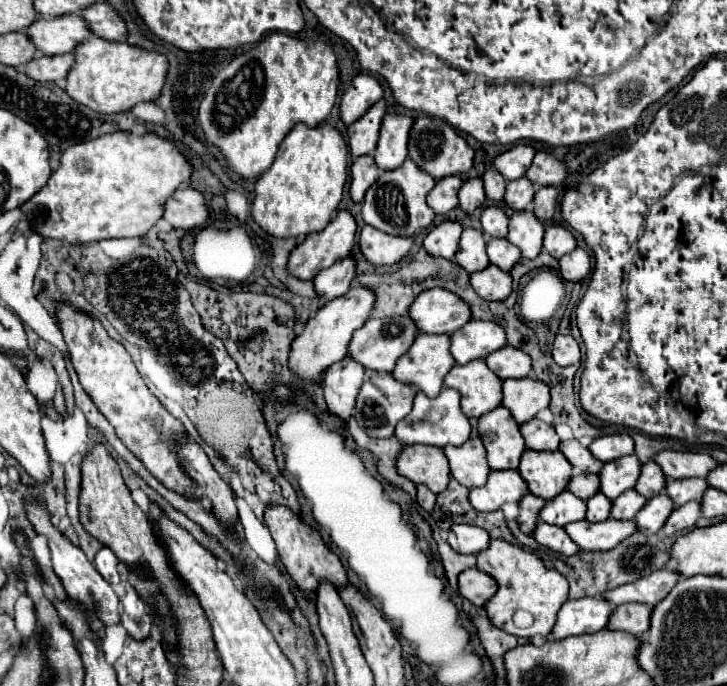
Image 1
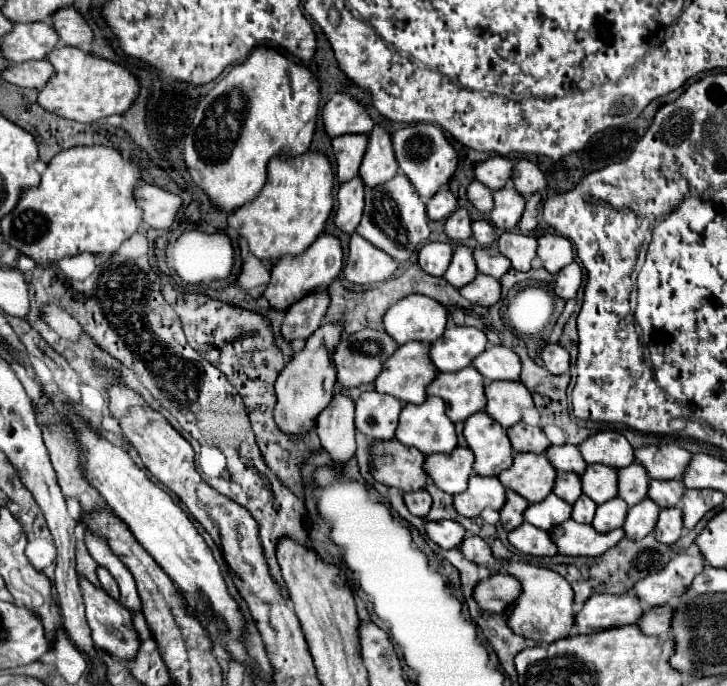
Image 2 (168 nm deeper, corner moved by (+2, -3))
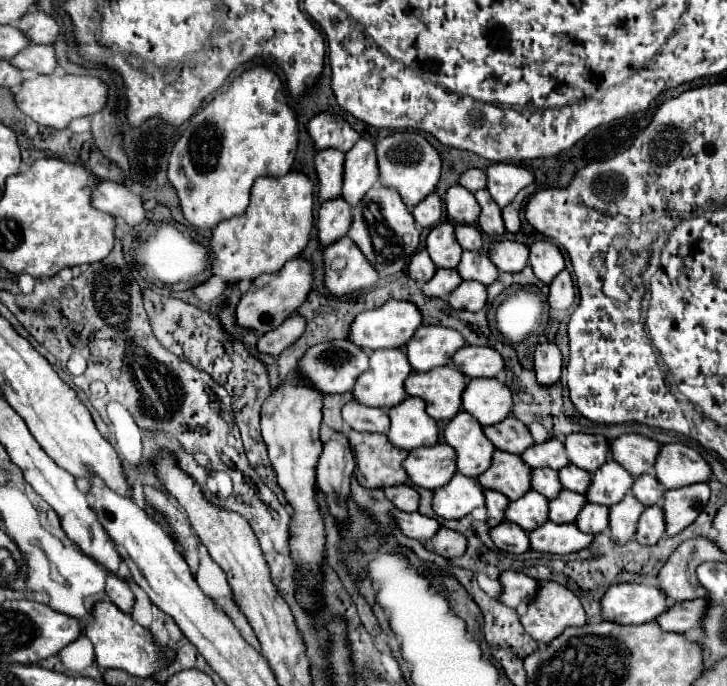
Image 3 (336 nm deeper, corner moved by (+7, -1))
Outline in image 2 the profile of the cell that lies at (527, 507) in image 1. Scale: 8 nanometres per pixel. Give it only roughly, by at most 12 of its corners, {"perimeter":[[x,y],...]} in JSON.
{"perimeter":[[508,490],[500,524],[508,532],[524,522],[526,498]]}

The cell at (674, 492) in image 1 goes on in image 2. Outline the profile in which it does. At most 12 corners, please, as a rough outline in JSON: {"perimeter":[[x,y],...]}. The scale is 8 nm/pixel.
{"perimeter":[[650,480],[648,498],[660,508],[680,506],[682,480]]}

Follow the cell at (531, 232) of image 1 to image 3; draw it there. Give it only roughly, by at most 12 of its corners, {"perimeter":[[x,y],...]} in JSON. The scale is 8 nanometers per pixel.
{"perimeter":[[495,242],[489,258],[499,272],[521,272],[529,260],[527,246]]}

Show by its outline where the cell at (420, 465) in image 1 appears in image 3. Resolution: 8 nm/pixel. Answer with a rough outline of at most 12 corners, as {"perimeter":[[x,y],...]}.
{"perimeter":[[347,430],[363,488],[407,482],[407,450],[385,434]]}

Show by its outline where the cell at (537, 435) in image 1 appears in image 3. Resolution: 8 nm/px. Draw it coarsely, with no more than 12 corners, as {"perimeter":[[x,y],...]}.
{"perimeter":[[513,416],[483,432],[495,448],[517,454],[533,446],[527,426]]}

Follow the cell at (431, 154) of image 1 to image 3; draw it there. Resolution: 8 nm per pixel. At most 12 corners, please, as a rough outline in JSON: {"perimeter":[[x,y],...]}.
{"perimeter":[[419,132],[377,142],[381,186],[415,208],[435,190],[441,158]]}

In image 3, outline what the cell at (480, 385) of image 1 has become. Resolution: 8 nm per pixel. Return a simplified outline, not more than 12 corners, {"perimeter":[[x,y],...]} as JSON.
{"perimeter":[[439,366],[411,372],[405,392],[425,400],[433,420],[461,408],[465,376]]}

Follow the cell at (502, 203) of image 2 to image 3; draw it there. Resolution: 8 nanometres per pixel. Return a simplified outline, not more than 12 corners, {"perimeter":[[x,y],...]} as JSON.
{"perimeter":[[485,190],[475,192],[477,220],[491,238],[505,232],[501,208]]}

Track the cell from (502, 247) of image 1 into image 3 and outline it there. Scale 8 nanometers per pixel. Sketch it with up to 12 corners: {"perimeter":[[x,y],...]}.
{"perimeter":[[463,252],[457,272],[485,286],[499,276],[489,256]]}

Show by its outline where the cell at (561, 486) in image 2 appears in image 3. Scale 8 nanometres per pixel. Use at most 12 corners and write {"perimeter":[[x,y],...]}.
{"perimeter":[[533,468],[531,490],[553,500],[557,470]]}

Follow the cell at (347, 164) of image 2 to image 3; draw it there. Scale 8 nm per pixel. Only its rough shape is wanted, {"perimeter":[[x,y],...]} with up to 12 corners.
{"perimeter":[[343,152],[315,156],[319,202],[341,196]]}

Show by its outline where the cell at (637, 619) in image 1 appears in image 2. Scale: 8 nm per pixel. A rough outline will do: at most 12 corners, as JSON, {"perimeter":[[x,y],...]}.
{"perimeter":[[670,606],[646,608],[636,626],[642,634],[670,632]]}

